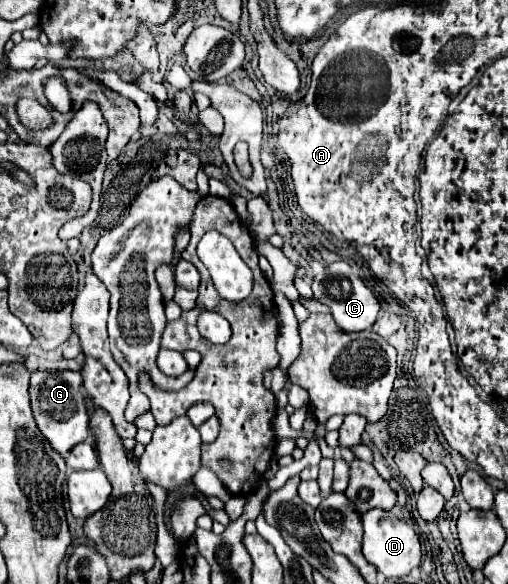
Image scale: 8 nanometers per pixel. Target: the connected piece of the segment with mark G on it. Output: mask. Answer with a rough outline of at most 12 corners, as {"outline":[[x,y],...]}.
{"outline":[[32,371],[36,425],[60,455],[90,435],[78,371]]}

